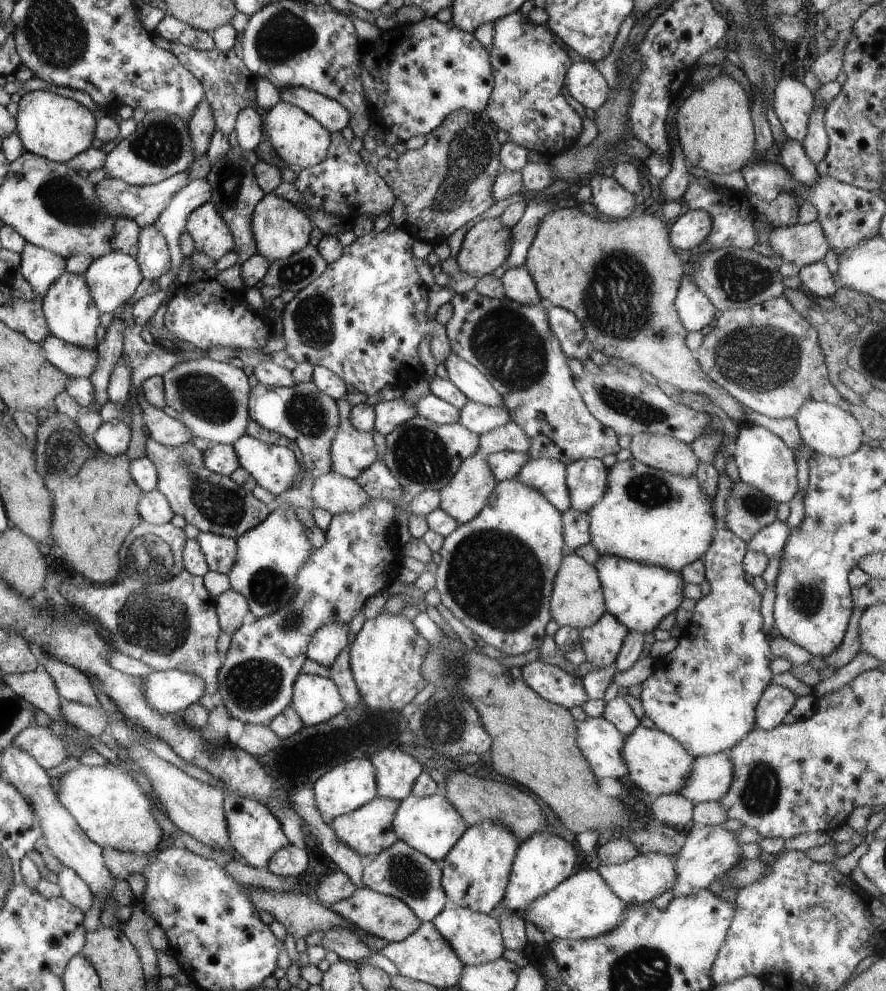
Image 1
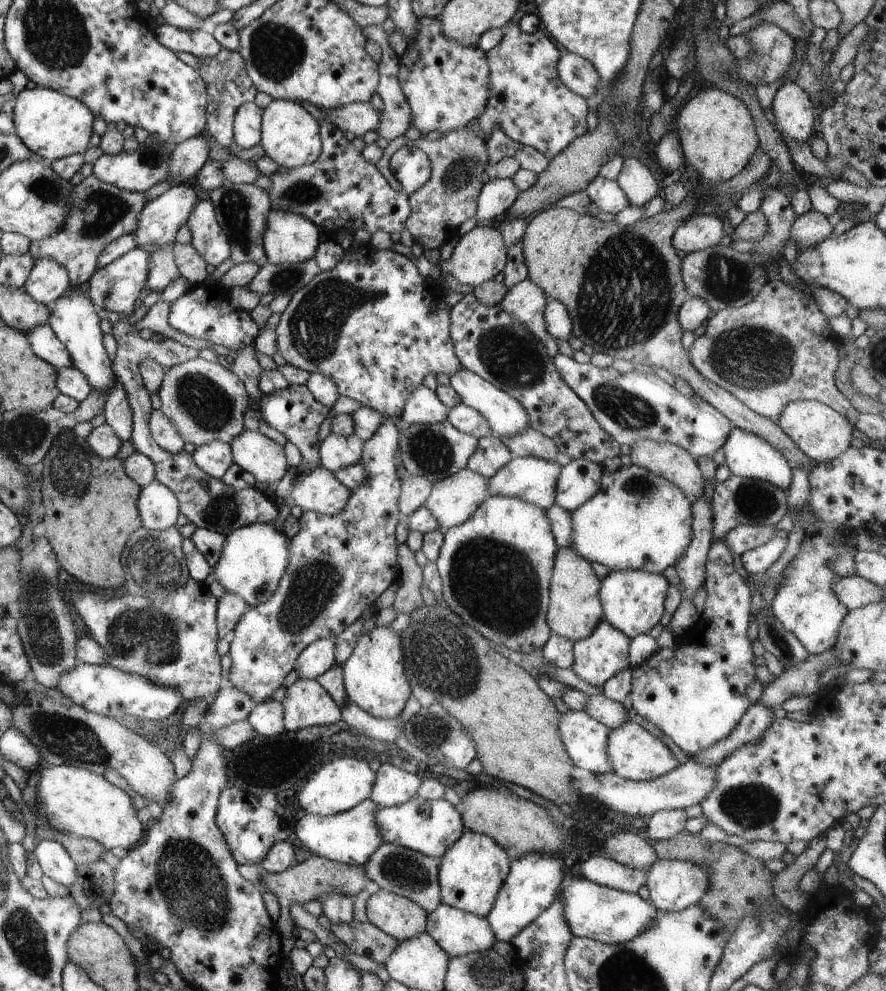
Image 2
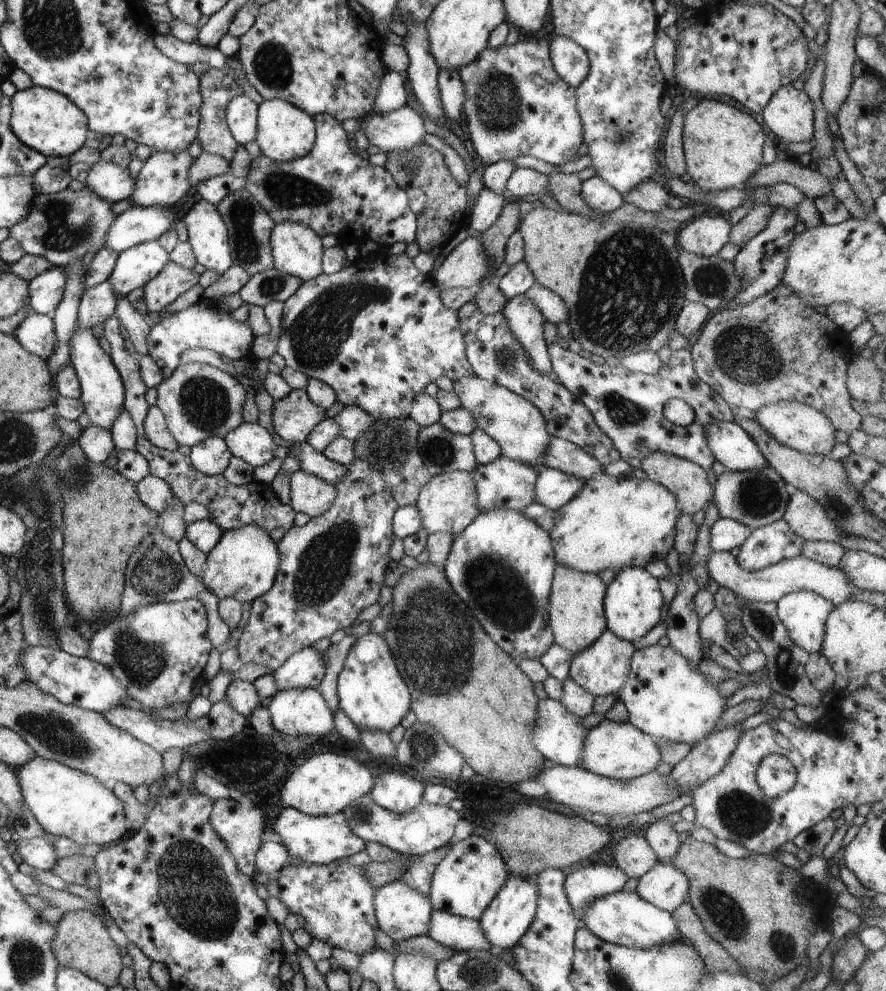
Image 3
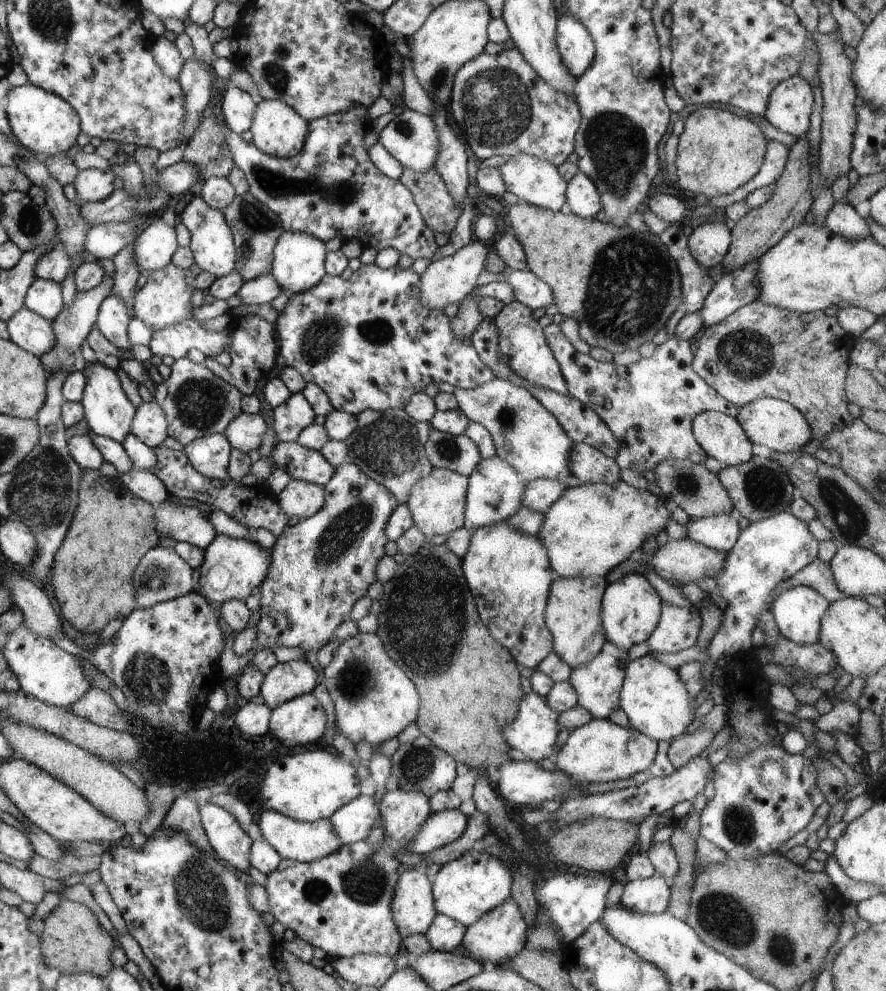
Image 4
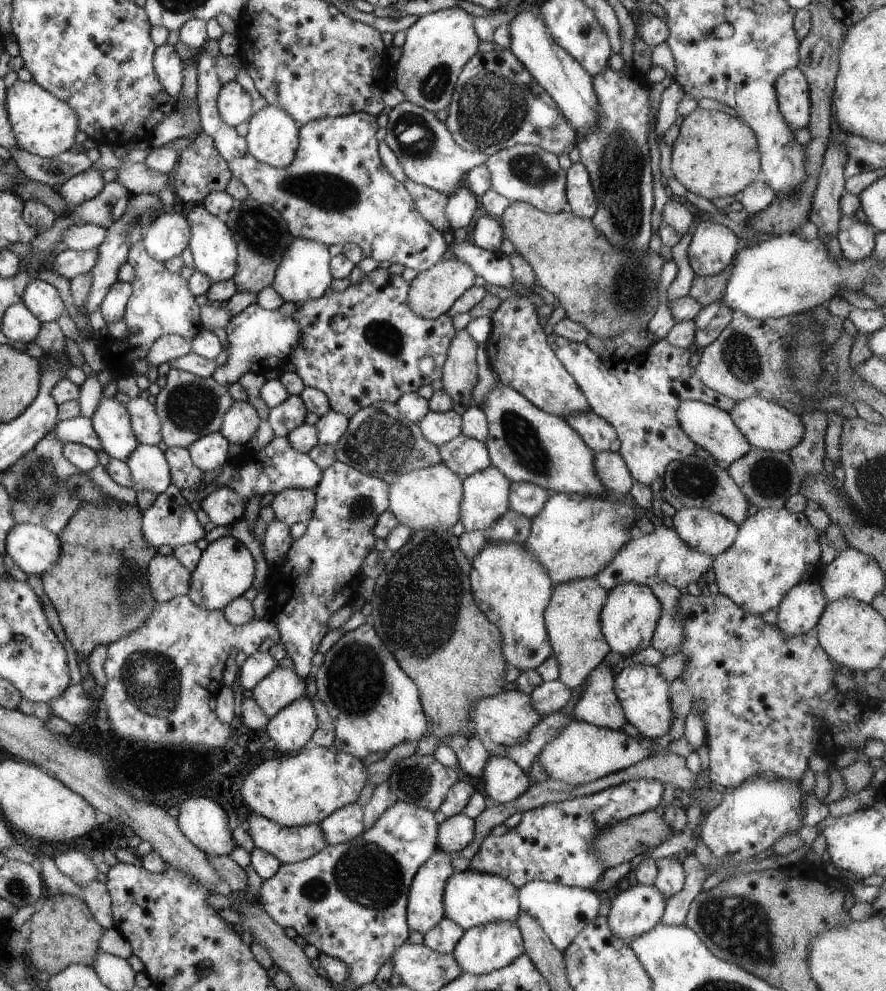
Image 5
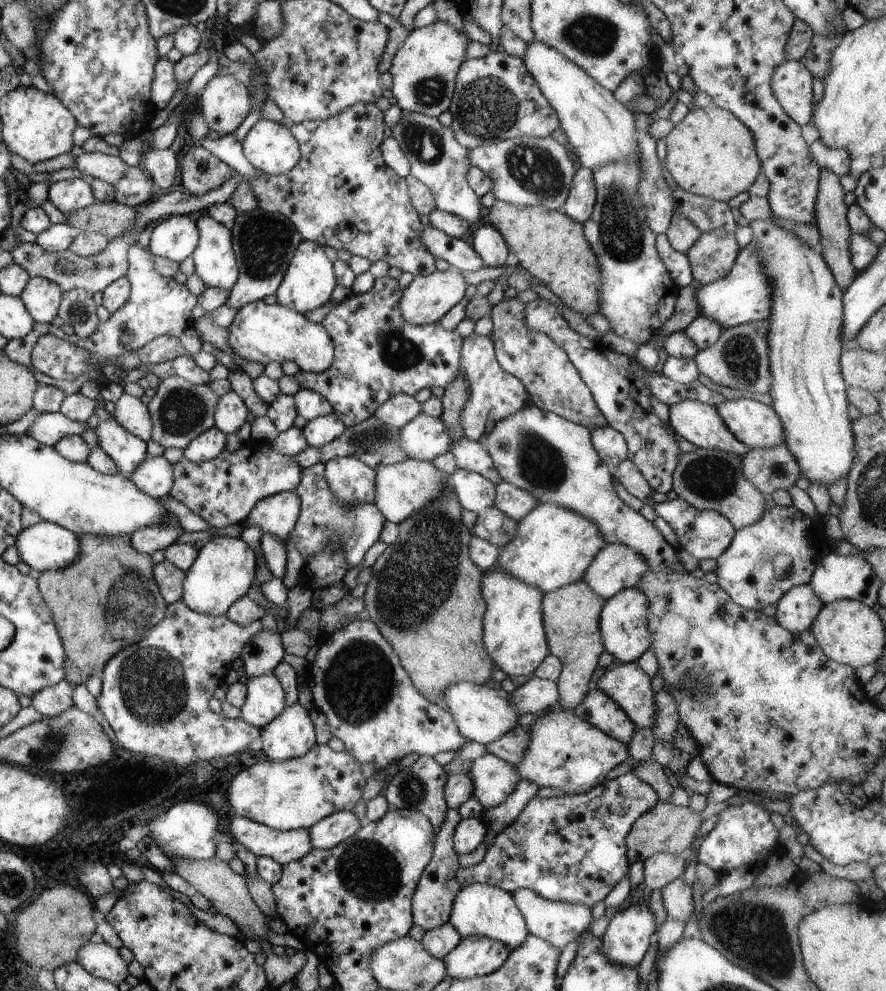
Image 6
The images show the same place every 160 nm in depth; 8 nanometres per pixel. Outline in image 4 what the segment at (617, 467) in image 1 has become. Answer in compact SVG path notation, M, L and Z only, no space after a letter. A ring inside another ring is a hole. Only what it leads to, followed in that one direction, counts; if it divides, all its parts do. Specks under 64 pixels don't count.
M621 478L612 484L580 483L577 487L568 487L562 496L550 505L545 512L538 536L546 547L550 568L556 577L603 577L610 569L620 566L638 552L649 537L657 536L661 530L666 530L671 510L672 506L650 490L638 490Z

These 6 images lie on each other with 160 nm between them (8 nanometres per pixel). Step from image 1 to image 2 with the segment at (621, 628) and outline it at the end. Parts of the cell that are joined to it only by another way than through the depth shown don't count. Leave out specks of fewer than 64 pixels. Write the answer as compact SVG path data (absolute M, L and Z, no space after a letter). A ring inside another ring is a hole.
M603 619L590 633L590 636L577 640L573 644L575 659L570 670L574 671L584 682L589 682L594 686L603 686L609 678L630 667L630 661L628 660L630 643L631 638L629 636Z

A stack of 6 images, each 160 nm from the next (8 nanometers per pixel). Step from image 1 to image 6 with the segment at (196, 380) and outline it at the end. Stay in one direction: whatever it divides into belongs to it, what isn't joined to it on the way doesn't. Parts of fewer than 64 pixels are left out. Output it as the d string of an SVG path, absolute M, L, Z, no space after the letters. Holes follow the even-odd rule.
M178 375L165 378L148 402L153 419L153 440L164 448L185 449L194 437L215 426L214 415L219 400L208 383L197 385Z

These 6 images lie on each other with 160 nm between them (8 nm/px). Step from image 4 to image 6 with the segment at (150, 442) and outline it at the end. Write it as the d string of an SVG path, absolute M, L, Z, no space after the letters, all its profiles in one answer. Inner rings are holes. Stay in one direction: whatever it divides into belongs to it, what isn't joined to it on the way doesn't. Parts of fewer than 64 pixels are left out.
M124 392L120 399L115 402L116 409L113 417L134 436L141 437L148 442L153 438L153 419L147 404L140 397Z

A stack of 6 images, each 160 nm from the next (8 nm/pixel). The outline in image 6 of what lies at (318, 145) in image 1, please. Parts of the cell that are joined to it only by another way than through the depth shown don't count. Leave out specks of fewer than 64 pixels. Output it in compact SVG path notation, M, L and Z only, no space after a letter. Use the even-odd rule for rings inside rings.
M260 118L241 140L248 162L259 171L282 175L300 160L300 149L289 126Z

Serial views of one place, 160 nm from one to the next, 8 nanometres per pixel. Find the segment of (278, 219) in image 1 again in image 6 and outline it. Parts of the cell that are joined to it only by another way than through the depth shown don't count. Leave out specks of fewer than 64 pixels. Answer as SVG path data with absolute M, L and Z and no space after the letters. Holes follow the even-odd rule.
M302 240L297 246L287 272L274 295L277 298L277 302L283 307L304 315L306 312L332 301L332 292L334 292L336 284L337 278L333 263L328 258L328 255L324 253L324 247L312 241Z

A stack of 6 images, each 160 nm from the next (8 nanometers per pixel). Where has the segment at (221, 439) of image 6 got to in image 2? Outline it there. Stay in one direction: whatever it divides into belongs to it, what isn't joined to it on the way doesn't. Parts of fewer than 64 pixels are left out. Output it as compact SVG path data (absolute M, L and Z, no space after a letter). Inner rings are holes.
M210 441L208 444L196 447L192 458L198 468L215 479L221 479L234 463L230 445L222 441Z

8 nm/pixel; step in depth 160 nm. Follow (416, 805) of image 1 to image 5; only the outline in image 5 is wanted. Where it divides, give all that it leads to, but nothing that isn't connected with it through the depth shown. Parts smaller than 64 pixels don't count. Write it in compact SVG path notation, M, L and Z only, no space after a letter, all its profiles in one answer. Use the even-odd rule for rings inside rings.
M353 802L335 810L319 824L328 845L350 842L360 836L362 827L362 807ZM463 811L439 823L436 844L440 851L458 852L473 842L475 820Z

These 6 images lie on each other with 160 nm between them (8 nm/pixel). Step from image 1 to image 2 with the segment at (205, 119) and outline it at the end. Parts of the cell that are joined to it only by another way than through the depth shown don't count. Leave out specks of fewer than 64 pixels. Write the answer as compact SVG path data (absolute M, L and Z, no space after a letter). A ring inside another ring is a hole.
M203 132L176 144L172 148L169 175L166 179L172 178L175 185L193 182L201 166L204 166L208 160L208 152L211 146L212 142Z

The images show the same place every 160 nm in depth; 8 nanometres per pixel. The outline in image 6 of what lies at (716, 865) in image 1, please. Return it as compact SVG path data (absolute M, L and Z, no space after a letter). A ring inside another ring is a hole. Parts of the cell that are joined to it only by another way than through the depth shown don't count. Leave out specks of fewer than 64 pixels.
M638 903L628 906L628 908L616 911L614 916L609 920L609 925L603 935L603 951L613 963L626 965L627 967L638 968L642 958L648 952L650 946L650 936L657 931L656 916L650 910L647 903Z

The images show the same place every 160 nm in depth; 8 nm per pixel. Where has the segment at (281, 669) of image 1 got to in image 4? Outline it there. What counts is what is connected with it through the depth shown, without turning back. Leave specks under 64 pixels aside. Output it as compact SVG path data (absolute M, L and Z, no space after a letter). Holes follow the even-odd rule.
M344 462L335 468L334 476L325 484L322 508L294 526L287 526L277 536L271 548L271 565L260 585L260 609L255 615L257 632L253 649L274 650L277 646L303 648L306 652L320 650L330 642L334 630L350 619L352 606L367 595L368 587L376 582L376 566L384 558L384 544L389 541L385 528L399 502L380 483L361 471L358 465Z

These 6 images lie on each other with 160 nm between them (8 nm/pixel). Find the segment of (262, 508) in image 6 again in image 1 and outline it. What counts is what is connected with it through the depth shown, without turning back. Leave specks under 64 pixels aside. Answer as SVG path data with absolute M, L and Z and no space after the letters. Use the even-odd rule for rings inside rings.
M328 471L321 477L316 477L312 489L314 504L318 508L328 510L332 515L343 512L356 512L366 507L372 500L370 495L356 482L334 471Z

